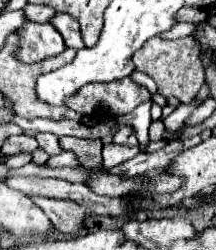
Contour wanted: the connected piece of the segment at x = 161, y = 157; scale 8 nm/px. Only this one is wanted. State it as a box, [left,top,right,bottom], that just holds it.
[118,137,200,178]

